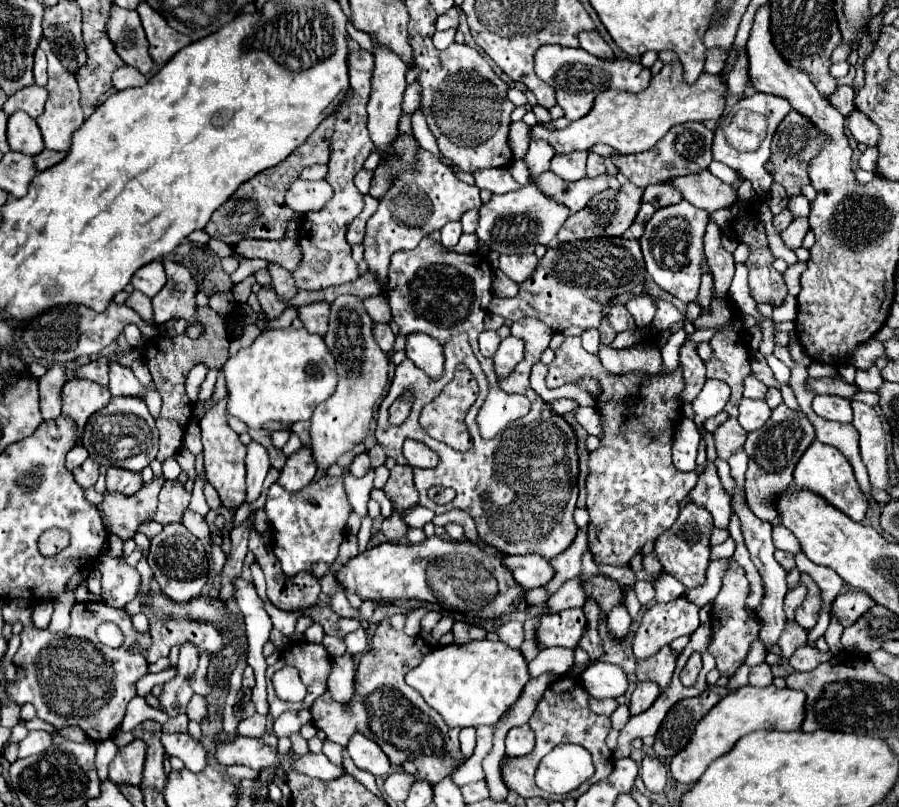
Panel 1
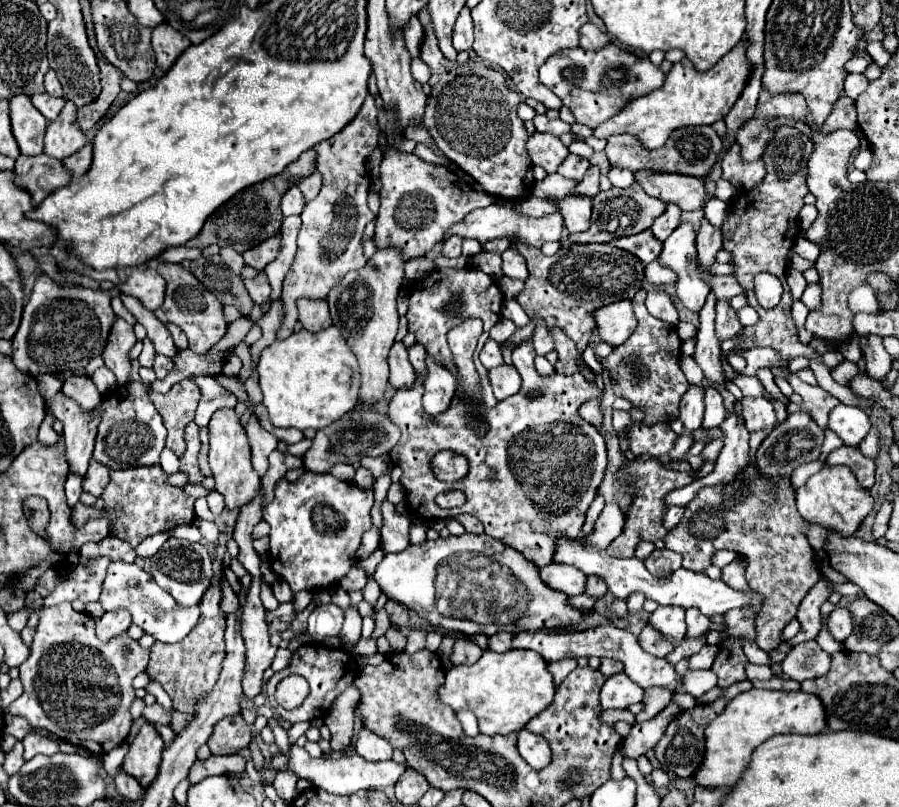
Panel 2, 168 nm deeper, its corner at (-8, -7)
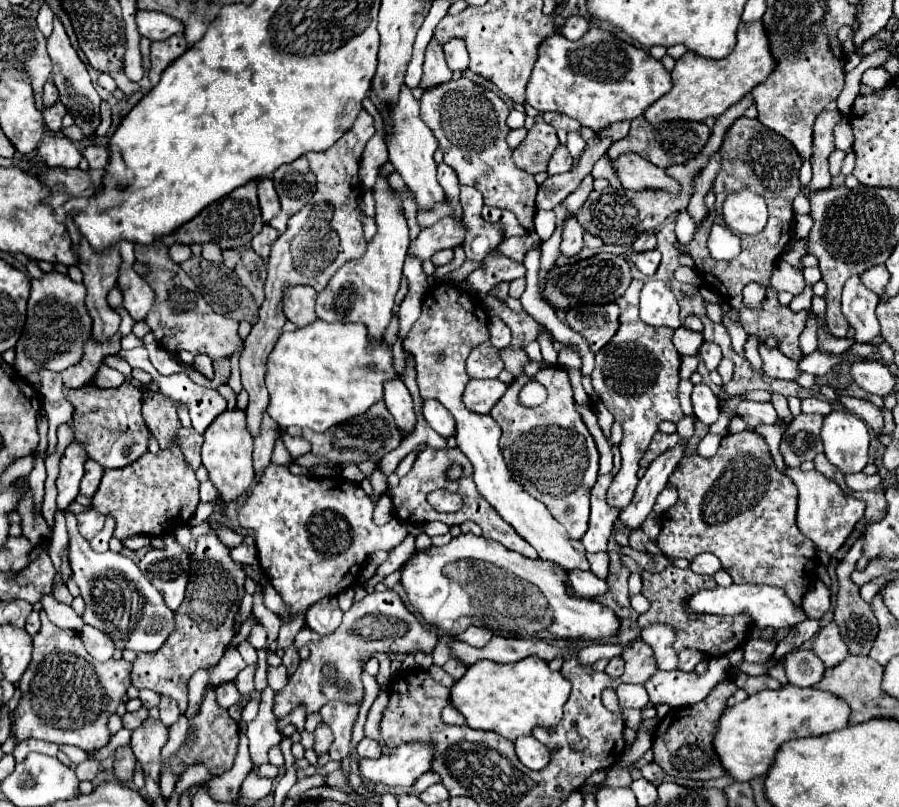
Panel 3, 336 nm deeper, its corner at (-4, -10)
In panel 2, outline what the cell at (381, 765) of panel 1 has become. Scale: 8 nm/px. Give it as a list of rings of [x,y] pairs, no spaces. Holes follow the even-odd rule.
[[[362,727],[360,733],[358,733],[358,739],[356,739],[356,751],[360,757],[364,757],[366,761],[386,761],[386,759],[392,759],[392,747],[386,739],[374,735],[370,729]]]

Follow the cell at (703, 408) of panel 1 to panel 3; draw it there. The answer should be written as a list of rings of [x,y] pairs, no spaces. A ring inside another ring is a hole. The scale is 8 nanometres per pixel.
[[[696,384],[692,392],[692,404],[694,404],[694,414],[698,420],[704,424],[714,424],[718,420],[718,398],[710,390],[708,384]]]

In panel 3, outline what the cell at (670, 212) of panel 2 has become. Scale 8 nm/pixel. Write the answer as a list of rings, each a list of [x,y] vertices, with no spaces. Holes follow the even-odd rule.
[[[642,234],[632,244],[634,252],[646,252],[646,250],[654,250],[654,248],[656,248],[656,236],[654,234]]]

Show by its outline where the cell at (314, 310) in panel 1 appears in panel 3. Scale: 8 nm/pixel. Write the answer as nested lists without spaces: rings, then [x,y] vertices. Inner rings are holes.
[[[286,286],[282,294],[282,308],[290,322],[298,328],[310,324],[316,318],[316,290],[310,286]]]

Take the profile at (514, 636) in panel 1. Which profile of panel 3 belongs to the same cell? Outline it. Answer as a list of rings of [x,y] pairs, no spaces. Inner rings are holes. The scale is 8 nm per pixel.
[[[468,626],[468,630],[464,630],[462,634],[458,634],[458,636],[454,636],[454,638],[458,638],[458,640],[462,640],[462,642],[468,642],[470,646],[474,646],[474,648],[482,648],[488,640],[490,640],[490,630],[486,630],[486,628],[478,628],[478,626]]]

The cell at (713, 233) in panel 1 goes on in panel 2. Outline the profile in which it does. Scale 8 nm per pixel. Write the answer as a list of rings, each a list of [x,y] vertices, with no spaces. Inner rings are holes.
[[[720,299],[716,303],[716,329],[718,329],[720,341],[724,341],[726,337],[730,337],[742,329],[738,315],[736,315],[736,309],[732,309],[726,299]]]

